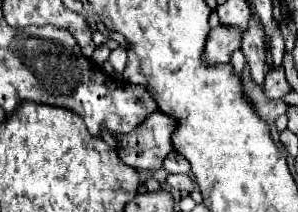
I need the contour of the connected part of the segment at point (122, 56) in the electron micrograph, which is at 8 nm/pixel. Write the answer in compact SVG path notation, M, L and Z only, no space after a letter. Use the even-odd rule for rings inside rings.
M117 48L117 50L111 52L109 64L113 66L113 70L115 70L117 74L121 74L121 72L125 70L125 62L127 62L127 50L125 50L125 48Z

